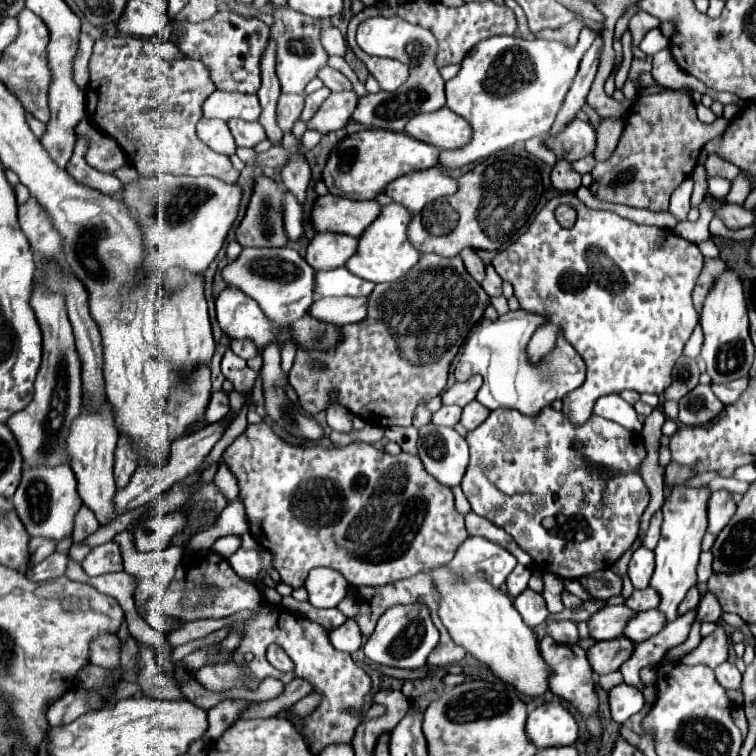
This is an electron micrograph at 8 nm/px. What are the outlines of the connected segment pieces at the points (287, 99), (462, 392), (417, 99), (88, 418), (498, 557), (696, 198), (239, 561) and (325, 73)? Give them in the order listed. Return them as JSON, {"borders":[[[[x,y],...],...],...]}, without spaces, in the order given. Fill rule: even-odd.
{"borders":[[[[280,95],[278,109],[276,109],[276,121],[284,133],[290,133],[292,125],[298,121],[304,109],[304,99],[306,99],[304,95]]],[[[472,375],[468,381],[456,383],[454,387],[442,393],[442,405],[460,405],[460,407],[468,405],[470,401],[474,401],[480,385],[482,385],[480,375]]],[[[372,17],[364,21],[356,31],[356,41],[362,51],[368,55],[380,55],[380,57],[392,57],[408,65],[410,75],[404,85],[400,85],[392,95],[390,93],[378,93],[378,95],[366,95],[360,99],[352,119],[366,127],[378,127],[378,129],[394,129],[402,131],[406,123],[416,113],[428,113],[436,111],[446,105],[444,97],[444,79],[436,67],[436,55],[438,55],[438,41],[430,29],[424,29],[420,25],[412,25],[400,17]]],[[[108,403],[102,405],[98,413],[88,413],[82,407],[76,423],[72,423],[72,435],[68,437],[68,455],[72,455],[72,471],[78,481],[78,495],[82,503],[94,511],[100,527],[110,525],[118,519],[114,507],[116,485],[112,477],[112,463],[114,463],[114,449],[116,449],[116,427],[112,427],[112,411],[108,411]]],[[[468,537],[448,567],[454,567],[454,571],[464,571],[466,575],[484,573],[494,587],[500,587],[516,567],[516,559],[504,547],[484,537]]],[[[697,165],[691,178],[694,182],[693,193],[691,196],[691,207],[698,207],[703,201],[704,195],[707,193],[708,182],[706,169],[703,165]]],[[[240,547],[234,555],[228,557],[228,563],[232,565],[232,569],[244,577],[244,579],[252,579],[252,581],[258,581],[260,579],[260,573],[264,571],[264,565],[260,563],[262,561],[262,547],[252,547],[252,549],[244,549]]],[[[330,65],[322,67],[318,71],[318,79],[322,79],[322,83],[330,89],[330,91],[344,91],[344,89],[352,89],[350,81],[336,69],[332,69]]]]}

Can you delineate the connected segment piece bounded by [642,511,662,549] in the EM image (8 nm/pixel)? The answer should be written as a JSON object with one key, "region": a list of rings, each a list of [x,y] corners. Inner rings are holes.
{"region":[[[656,511],[656,513],[652,515],[652,519],[650,519],[648,533],[646,533],[644,541],[642,541],[644,547],[656,549],[656,543],[658,543],[658,539],[660,539],[660,525],[662,525],[662,511]]]}

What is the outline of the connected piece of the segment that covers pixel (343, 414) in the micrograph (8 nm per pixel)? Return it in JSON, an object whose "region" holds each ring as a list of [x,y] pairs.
{"region":[[[332,405],[326,411],[326,421],[334,431],[344,431],[344,433],[352,431],[352,413],[340,405]]]}

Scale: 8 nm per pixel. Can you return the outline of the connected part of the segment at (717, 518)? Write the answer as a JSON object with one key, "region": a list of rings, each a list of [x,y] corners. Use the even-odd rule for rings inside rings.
{"region":[[[728,491],[712,493],[708,501],[708,533],[718,535],[726,527],[734,511],[736,511],[736,505],[730,499]]]}

